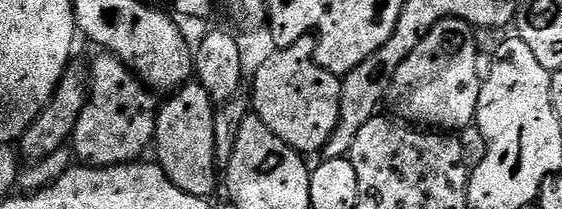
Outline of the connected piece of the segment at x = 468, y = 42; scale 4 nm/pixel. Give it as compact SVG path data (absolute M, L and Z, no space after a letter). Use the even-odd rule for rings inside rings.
M443 20L441 24L436 24L425 36L420 37L414 54L410 54L410 58L406 58L406 62L402 62L402 66L398 66L392 75L386 97L387 107L392 107L391 111L401 121L413 126L427 126L445 134L459 134L463 128L473 127L481 86L477 77L476 54L476 33L471 24L464 20Z

